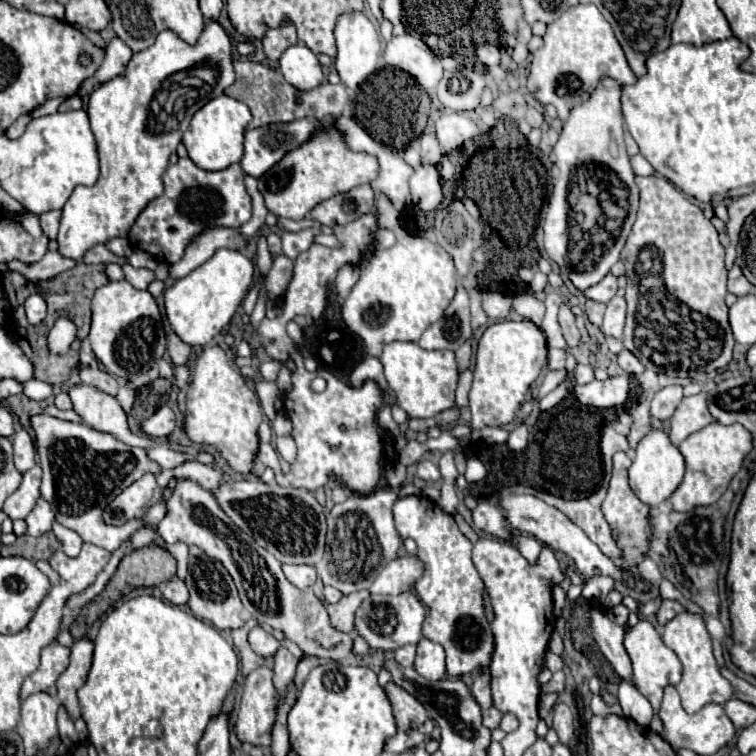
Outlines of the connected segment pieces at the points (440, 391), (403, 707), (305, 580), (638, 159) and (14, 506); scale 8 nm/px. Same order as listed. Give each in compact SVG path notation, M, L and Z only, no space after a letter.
M390 342L384 346L380 362L398 406L410 418L432 418L454 406L458 370L452 350L424 350L416 342Z
M388 682L384 686L386 696L394 708L394 716L396 716L396 724L400 730L410 730L410 728L418 728L424 724L424 720L428 718L426 708L406 690L402 690L400 686L396 686L394 682Z
M284 566L284 574L298 588L310 588L314 584L314 568L310 566Z
M640 154L632 158L632 170L638 176L654 176L656 174L656 170L650 166L650 162L644 156L640 156Z
M40 466L28 470L22 478L20 488L4 502L4 514L10 516L12 520L26 518L30 510L36 506L36 500L40 498L40 480L42 480Z

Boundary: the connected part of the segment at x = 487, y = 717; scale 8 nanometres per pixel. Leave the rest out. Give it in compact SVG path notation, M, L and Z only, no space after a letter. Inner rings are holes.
M486 708L486 710L482 710L482 714L484 714L484 724L490 728L490 730L494 730L494 728L498 728L500 726L500 720L502 720L502 712L500 710L496 710L496 708Z

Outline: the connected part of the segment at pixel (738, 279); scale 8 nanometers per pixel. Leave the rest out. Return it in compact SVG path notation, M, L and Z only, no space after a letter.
M732 266L732 270L728 272L728 292L736 294L736 296L744 296L748 292L752 292L754 286L750 286L750 282L746 280L746 276L742 274L740 266Z

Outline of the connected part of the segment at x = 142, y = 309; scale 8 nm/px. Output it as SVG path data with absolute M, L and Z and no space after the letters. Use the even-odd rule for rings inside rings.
M126 280L108 282L96 290L92 298L92 328L88 338L96 358L106 366L108 374L122 380L148 372L166 350L162 316L156 300L148 290L136 290Z

